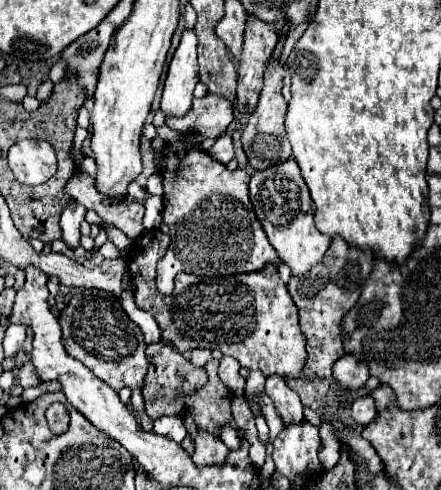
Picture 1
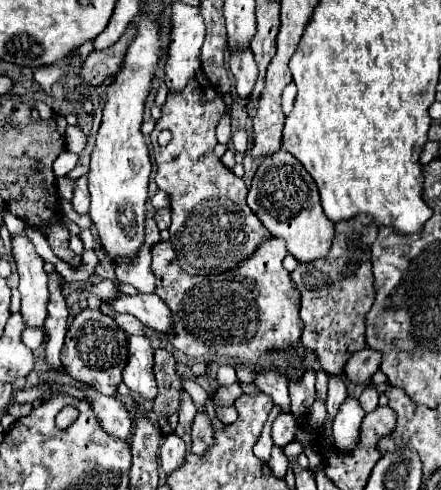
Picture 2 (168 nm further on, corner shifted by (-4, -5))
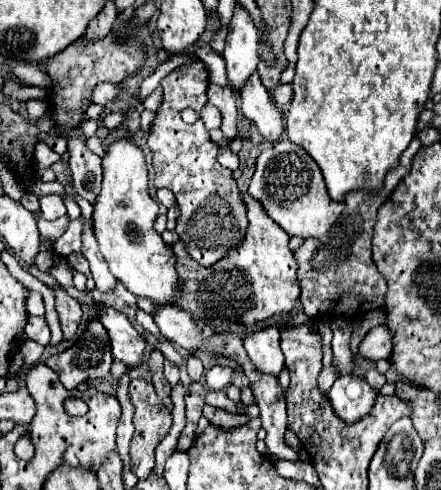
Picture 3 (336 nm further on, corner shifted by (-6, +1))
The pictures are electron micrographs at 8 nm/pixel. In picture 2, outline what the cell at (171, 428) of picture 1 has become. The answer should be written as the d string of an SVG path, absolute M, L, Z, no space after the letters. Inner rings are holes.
M175 433L171 435L165 435L163 439L163 445L161 445L161 465L163 465L163 471L169 473L173 469L177 469L183 459L185 459L185 453L187 453L187 447L183 443L183 439Z

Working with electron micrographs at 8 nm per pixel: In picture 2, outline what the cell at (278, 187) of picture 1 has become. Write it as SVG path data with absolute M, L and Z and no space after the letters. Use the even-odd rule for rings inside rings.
M279 151L259 165L247 193L247 205L273 237L287 243L287 251L299 263L311 263L313 259L321 259L329 253L333 241L333 223L321 209L315 181L291 153Z

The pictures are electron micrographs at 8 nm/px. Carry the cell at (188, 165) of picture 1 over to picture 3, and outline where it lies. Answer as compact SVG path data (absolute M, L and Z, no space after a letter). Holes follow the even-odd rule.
M203 61L181 65L161 81L161 87L163 103L157 109L157 117L147 135L147 145L153 153L153 183L157 189L167 187L175 193L177 207L181 211L175 231L191 257L195 257L201 265L213 265L227 251L241 245L247 231L247 215L231 171L221 167L215 159L219 147L209 139L209 131L203 127L203 121L195 121L193 125L181 121L183 109L191 107L201 111L207 103L207 67Z

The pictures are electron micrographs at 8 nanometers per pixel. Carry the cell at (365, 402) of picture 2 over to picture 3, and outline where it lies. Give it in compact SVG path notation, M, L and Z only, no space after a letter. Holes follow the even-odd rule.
M369 369L365 381L367 381L375 391L379 391L379 389L385 385L385 375L381 375L377 369Z

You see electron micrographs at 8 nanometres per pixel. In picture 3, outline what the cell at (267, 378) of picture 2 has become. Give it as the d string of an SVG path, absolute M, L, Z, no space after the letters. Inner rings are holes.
M267 327L261 331L255 331L243 339L247 355L251 357L253 365L261 373L279 375L283 369L283 353L279 347L279 329Z

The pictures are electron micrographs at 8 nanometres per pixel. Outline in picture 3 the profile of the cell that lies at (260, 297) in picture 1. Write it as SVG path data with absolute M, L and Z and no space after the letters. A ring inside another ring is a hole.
M249 193L243 195L243 201L247 207L249 227L239 249L233 249L211 267L199 265L187 249L183 249L181 241L171 245L171 249L177 255L177 271L183 279L181 297L177 301L179 307L189 311L195 321L213 321L215 317L229 321L235 319L243 323L245 329L253 331L255 321L263 321L279 313L291 313L301 291L297 281L297 261L289 249L289 233L275 225L275 221L267 217L263 205L259 205L259 201L255 201Z

